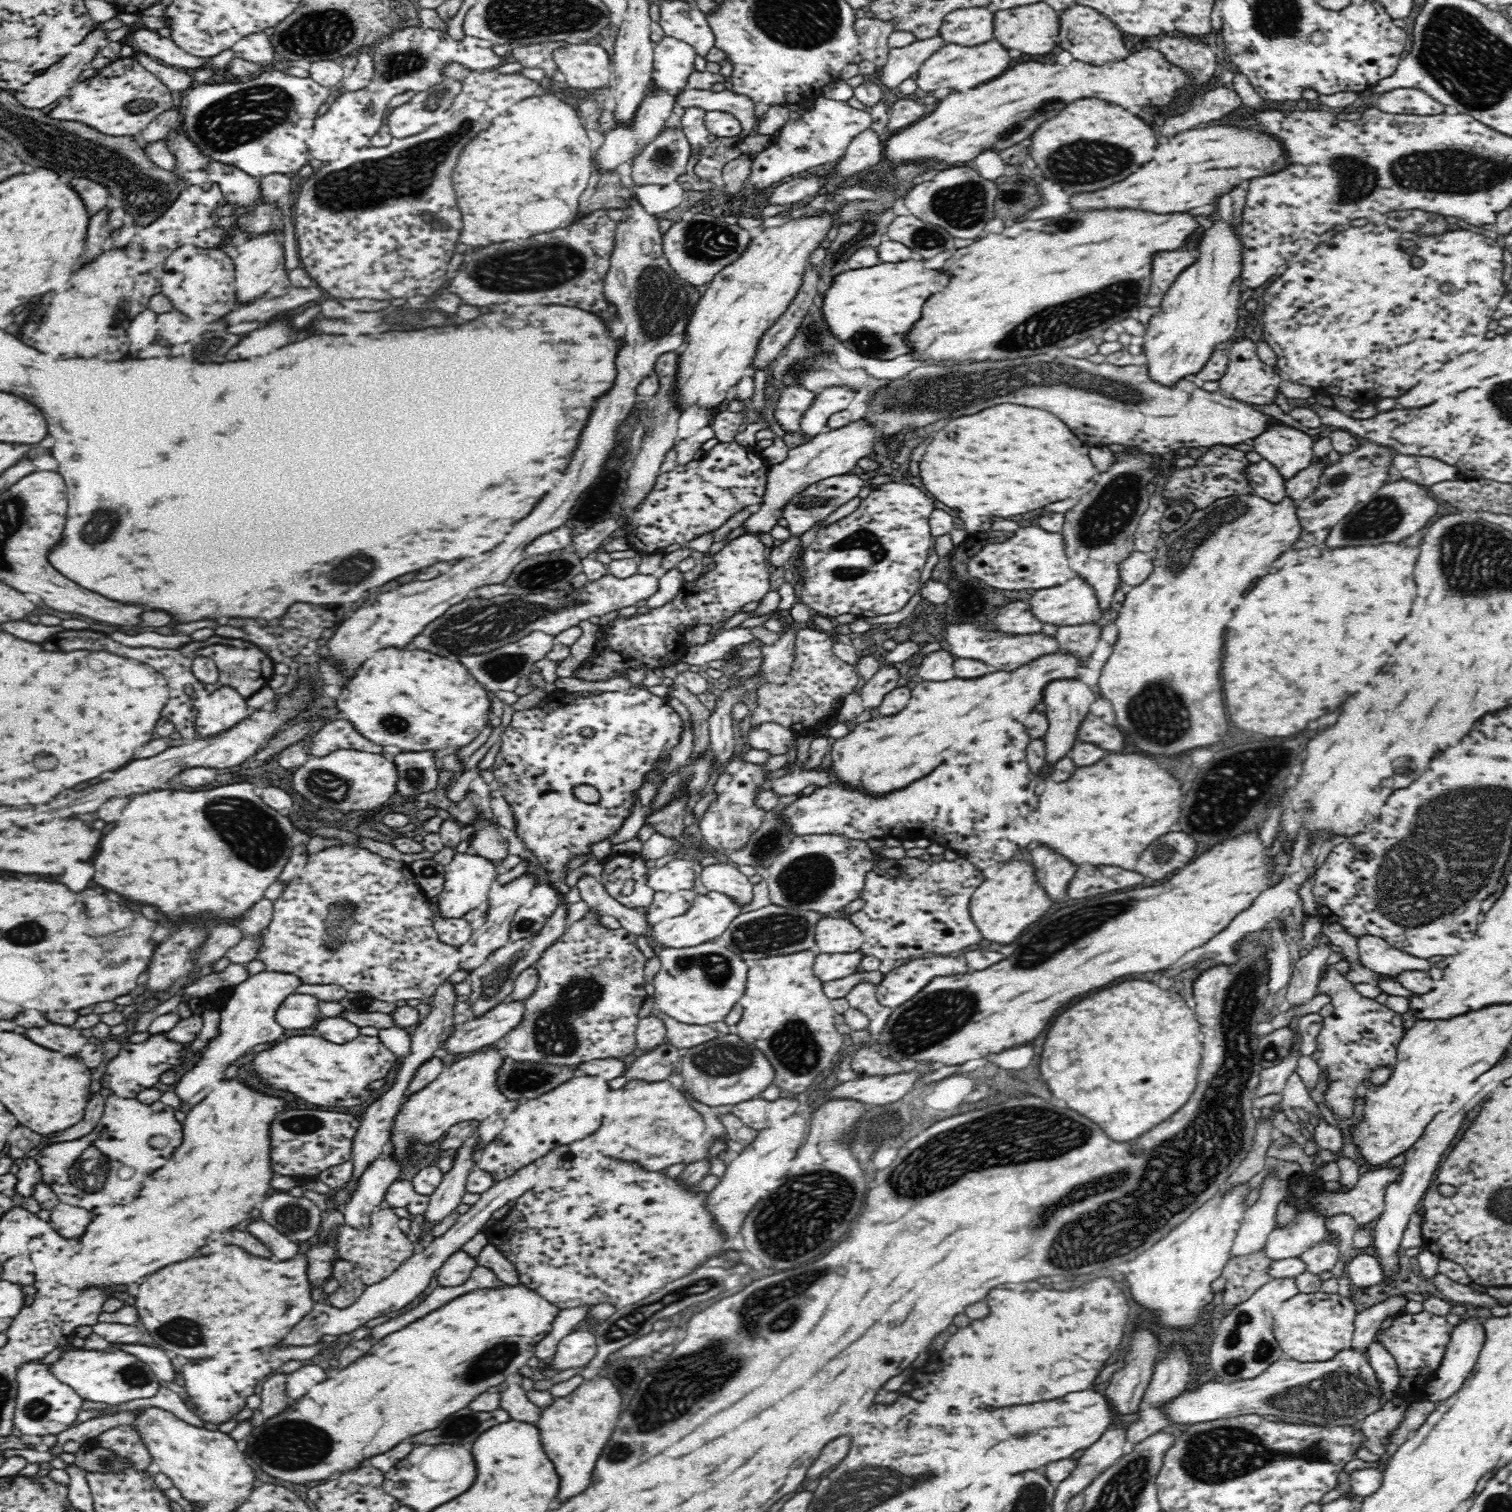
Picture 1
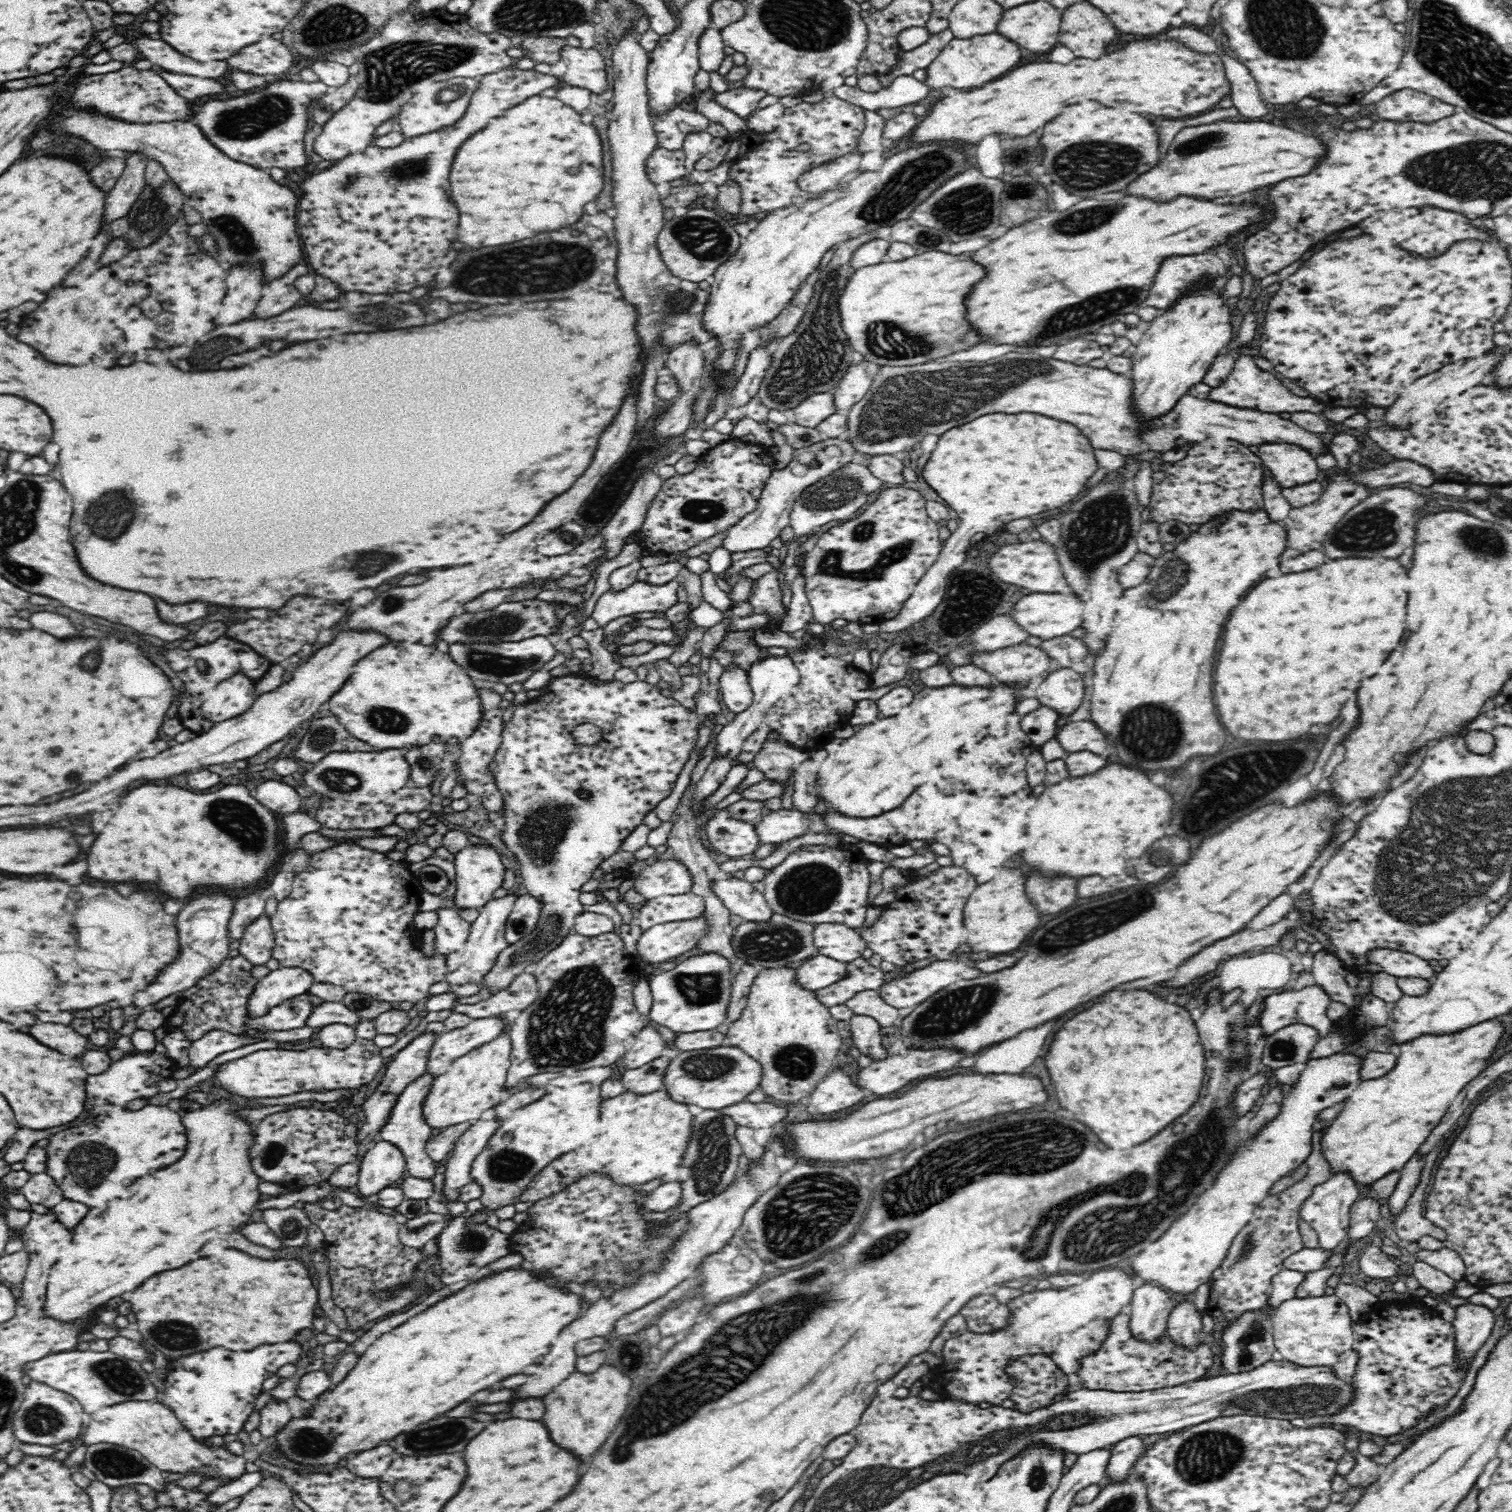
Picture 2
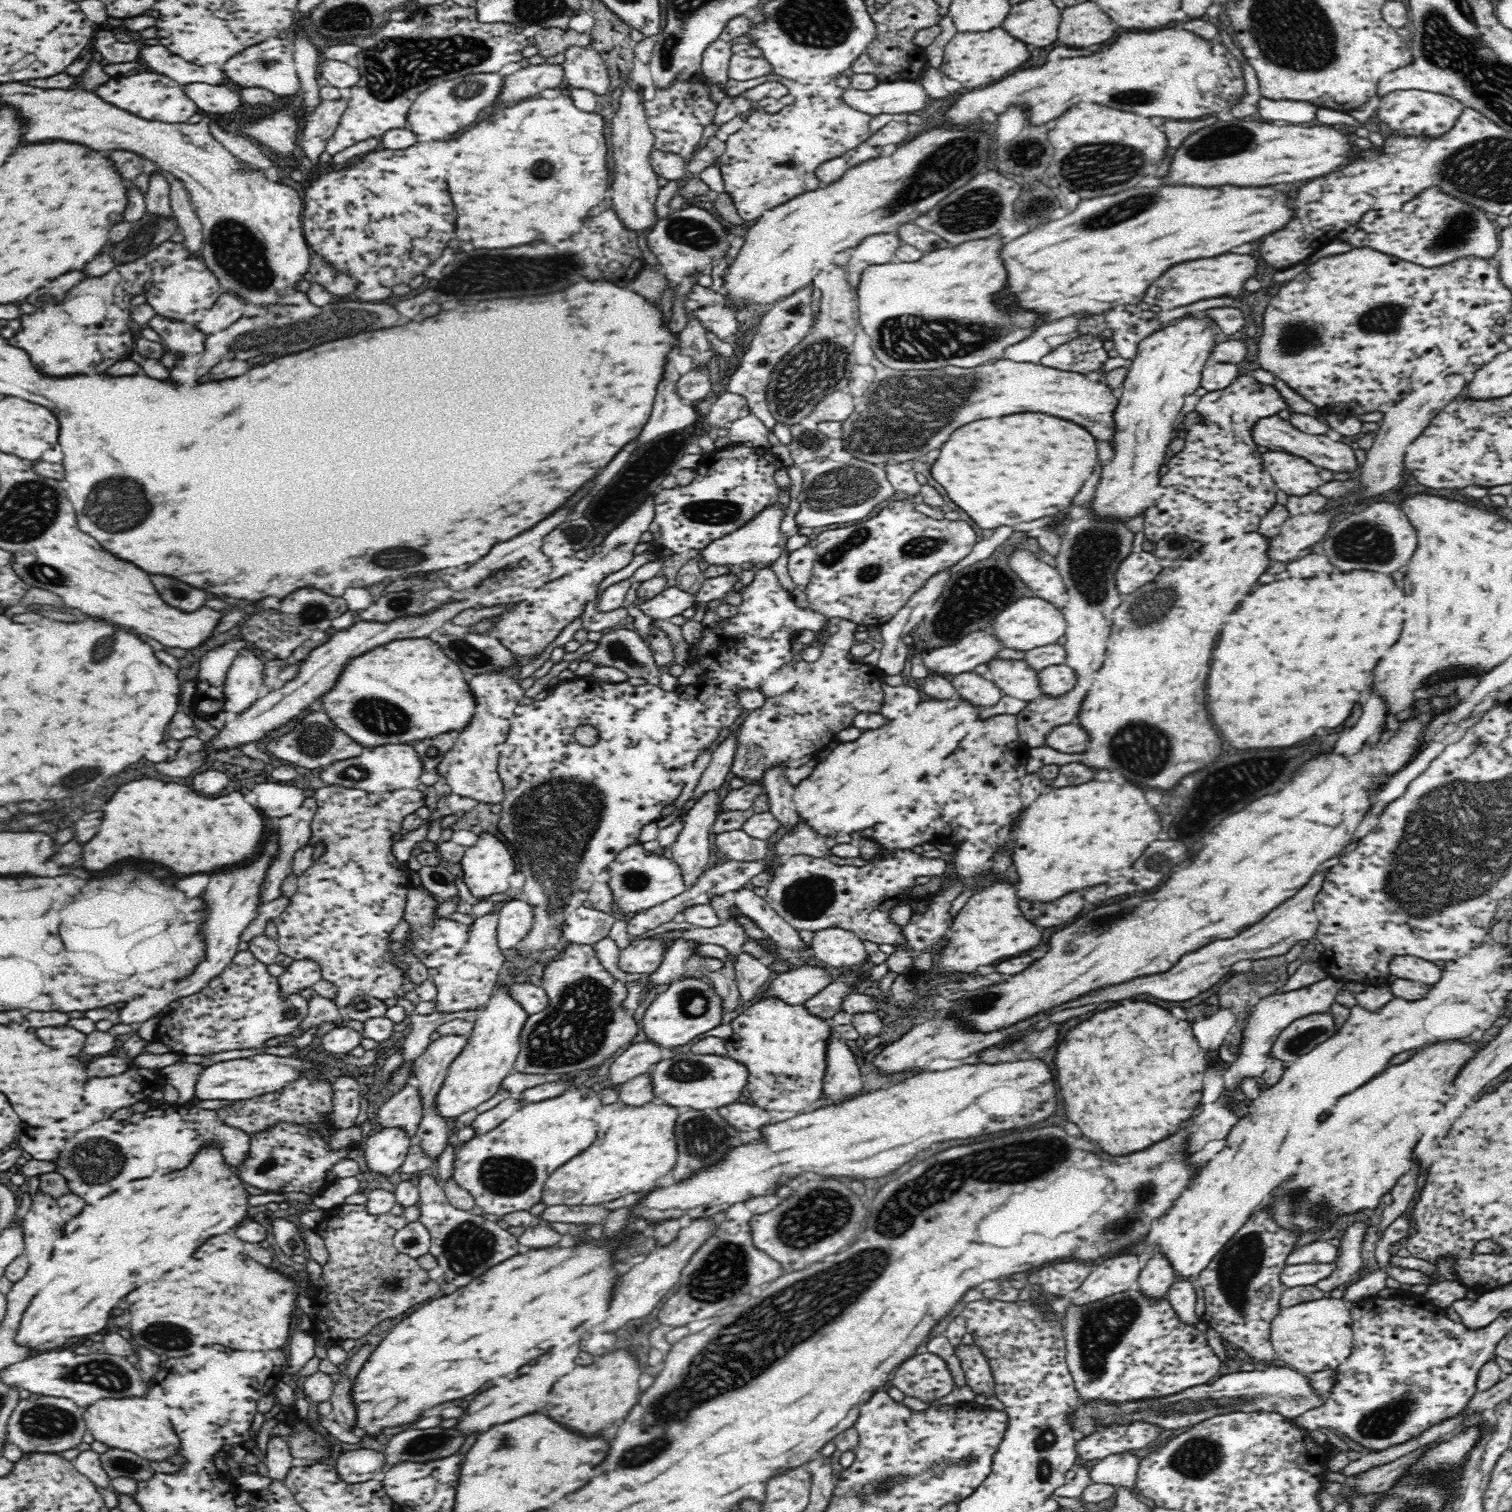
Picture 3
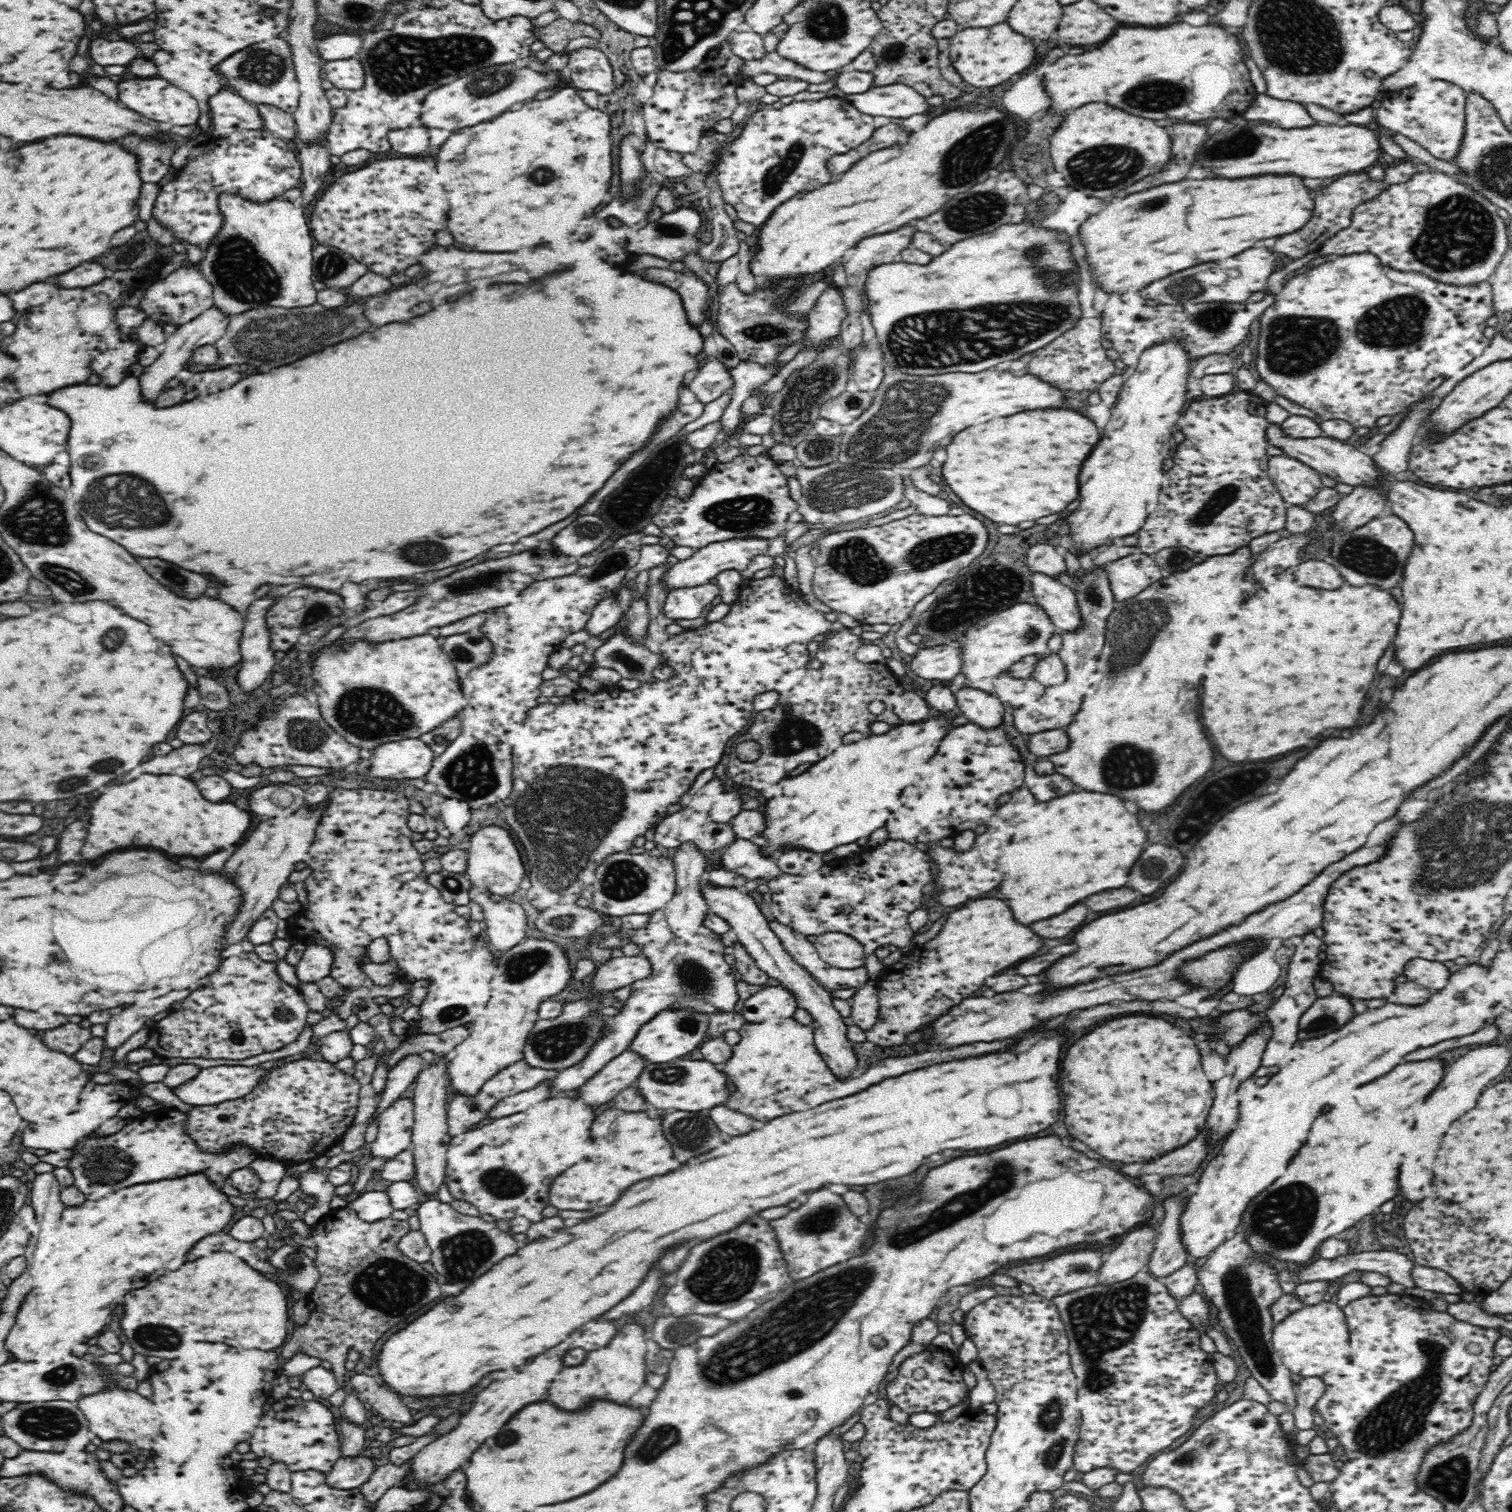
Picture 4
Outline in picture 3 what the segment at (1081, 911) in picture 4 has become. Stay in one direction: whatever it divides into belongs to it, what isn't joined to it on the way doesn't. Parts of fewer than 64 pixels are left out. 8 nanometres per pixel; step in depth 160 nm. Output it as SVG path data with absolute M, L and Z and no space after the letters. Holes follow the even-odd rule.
M1064 894L1056 902L1048 904L1020 900L1020 908L1024 910L1024 916L1030 922L1036 922L1036 926L1040 928L1048 928L1072 920L1084 908L1084 898L1080 894Z

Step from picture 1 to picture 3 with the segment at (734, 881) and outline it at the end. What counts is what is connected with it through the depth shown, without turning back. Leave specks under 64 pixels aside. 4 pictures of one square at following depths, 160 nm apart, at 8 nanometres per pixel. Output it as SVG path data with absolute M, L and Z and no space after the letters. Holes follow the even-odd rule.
M740 888L734 891L734 905L737 915L746 917L756 927L764 931L775 943L789 950L802 948L802 939L798 931L786 922L769 904L752 890Z

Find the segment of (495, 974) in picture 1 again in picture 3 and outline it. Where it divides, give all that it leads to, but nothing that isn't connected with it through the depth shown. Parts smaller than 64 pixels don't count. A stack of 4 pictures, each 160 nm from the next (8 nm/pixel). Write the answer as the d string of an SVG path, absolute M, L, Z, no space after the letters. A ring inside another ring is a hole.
M764 567L762 569L755 569L755 576L752 580L752 582L745 587L742 586L740 590L740 594L742 596L742 603L740 606L738 606L738 614L736 614L734 619L724 619L722 622L714 628L705 628L704 629L704 638L698 642L698 644L695 647L691 648L690 651L690 661L691 658L696 658L696 656L704 656L700 662L697 662L700 665L700 668L704 671L704 674L698 678L698 681L696 684L690 684L690 686L681 686L679 685L677 689L675 689L672 692L667 692L664 691L661 688L652 688L652 686L647 683L644 684L644 686L632 686L629 682L624 682L624 683L606 683L604 681L597 680L596 678L593 678L590 676L589 678L582 680L582 678L574 678L571 680L566 680L566 681L560 681L554 688L549 690L549 693L547 697L545 697L542 700L538 701L533 701L530 704L526 705L519 705L517 709L515 710L516 716L514 716L514 720L512 721L512 724L510 725L510 728L508 730L508 737L506 740L506 743L504 745L504 752L500 754L500 762L498 762L497 766L497 771L500 777L500 780L502 781L503 787L504 787L504 800L502 800L501 805L502 805L502 810L498 814L499 821L497 822L497 827L500 829L500 832L504 835L506 838L505 843L509 845L509 848L512 850L516 863L517 863L517 868L522 872L524 875L524 887L522 889L522 894L521 896L527 901L527 903L533 907L533 913L534 913L534 922L532 923L532 928L530 929L530 932L515 946L515 958L522 959L522 958L529 958L530 956L534 956L534 954L541 954L547 946L555 946L558 942L561 940L565 940L566 938L563 936L563 928L566 922L566 919L570 915L574 915L577 910L582 907L582 902L584 900L587 900L588 898L588 890L590 889L590 886L592 884L595 884L598 880L598 874L602 874L602 871L616 858L616 855L621 851L624 850L627 846L630 846L631 844L636 844L638 841L638 835L640 834L640 830L642 830L642 826L646 826L646 823L649 823L650 821L657 821L661 822L661 817L662 817L662 810L664 810L664 806L668 806L668 804L672 804L672 802L675 802L675 800L679 797L680 792L682 792L682 788L684 788L684 784L686 784L686 778L688 778L688 768L694 764L694 760L696 760L696 757L700 755L700 752L702 750L708 749L710 746L712 746L712 742L718 738L718 732L722 730L722 728L728 728L729 726L732 726L734 722L736 722L736 718L742 714L742 710L740 710L740 705L738 705L738 701L736 701L736 690L744 690L744 688L748 690L756 690L758 686L760 686L760 680L764 678L764 676L768 676L768 674L772 674L774 670L778 670L776 668L776 654L790 654L790 658L794 656L796 659L796 655L794 652L792 652L792 644L795 640L795 638L800 634L801 630L820 630L822 628L826 628L828 625L828 618L824 617L822 614L818 614L817 612L814 612L812 610L806 609L803 610L802 608L798 608L796 606L796 603L794 603L794 597L792 597L792 593L790 591L784 589L784 587L780 584L780 581L778 580L778 577L776 576L776 573L772 570L770 570L768 567ZM584 724L588 724L590 726L594 726L596 730L599 732L599 738L598 744L595 746L582 746L582 744L579 744L573 735L574 729L578 728L578 726L582 726Z

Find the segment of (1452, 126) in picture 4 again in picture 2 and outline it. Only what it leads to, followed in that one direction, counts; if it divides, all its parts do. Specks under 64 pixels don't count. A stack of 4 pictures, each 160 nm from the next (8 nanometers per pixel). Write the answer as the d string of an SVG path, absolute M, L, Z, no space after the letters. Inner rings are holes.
M1412 89L1397 90L1376 103L1376 114L1386 120L1434 122L1452 113L1452 105Z

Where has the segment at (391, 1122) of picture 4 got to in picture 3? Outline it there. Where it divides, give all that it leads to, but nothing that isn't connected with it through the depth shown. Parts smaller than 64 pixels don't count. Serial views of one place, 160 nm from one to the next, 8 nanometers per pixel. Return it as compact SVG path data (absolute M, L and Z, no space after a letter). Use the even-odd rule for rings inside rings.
M384 1129L366 1135L362 1144L369 1175L387 1179L406 1162L413 1143L402 1129Z

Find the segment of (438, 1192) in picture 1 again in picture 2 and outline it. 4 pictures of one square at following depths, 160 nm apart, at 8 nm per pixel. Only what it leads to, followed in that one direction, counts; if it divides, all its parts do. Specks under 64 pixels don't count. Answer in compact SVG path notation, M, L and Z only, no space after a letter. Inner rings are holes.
M487 1116L481 1120L473 1122L458 1140L456 1146L448 1157L445 1165L445 1178L441 1188L441 1194L445 1206L459 1200L460 1189L466 1186L472 1177L470 1171L472 1163L486 1147L490 1137L498 1130L501 1122Z

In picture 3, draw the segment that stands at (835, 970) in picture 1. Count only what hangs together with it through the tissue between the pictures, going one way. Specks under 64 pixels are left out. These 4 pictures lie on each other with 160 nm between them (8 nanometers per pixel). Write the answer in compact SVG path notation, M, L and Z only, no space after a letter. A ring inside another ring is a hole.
M804 964L787 972L774 975L769 981L771 994L790 1004L804 1004L818 991L832 982L832 972L819 964Z

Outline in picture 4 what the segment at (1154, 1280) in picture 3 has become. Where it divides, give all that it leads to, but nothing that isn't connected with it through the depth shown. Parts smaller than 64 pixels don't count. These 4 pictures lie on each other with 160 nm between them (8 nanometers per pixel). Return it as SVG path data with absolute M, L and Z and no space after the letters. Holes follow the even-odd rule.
M1182 1194L1182 1196L1174 1196L1168 1199L1165 1199L1163 1206L1165 1207L1165 1216L1162 1220L1156 1232L1156 1239L1154 1243L1154 1248L1146 1266L1148 1273L1154 1275L1157 1279L1163 1279L1164 1277L1169 1277L1173 1272L1180 1270L1188 1262L1188 1253L1184 1249L1184 1245L1180 1243L1180 1214L1184 1210L1185 1198L1187 1194Z

